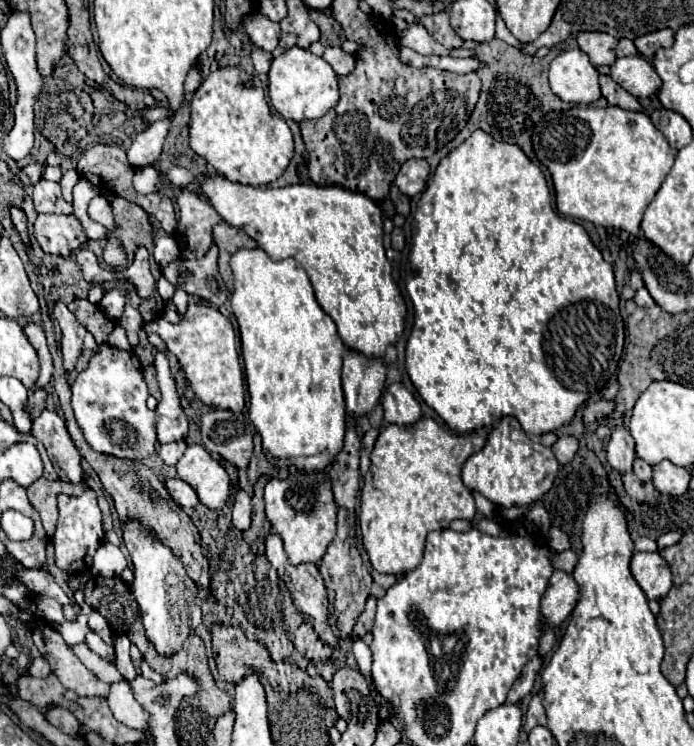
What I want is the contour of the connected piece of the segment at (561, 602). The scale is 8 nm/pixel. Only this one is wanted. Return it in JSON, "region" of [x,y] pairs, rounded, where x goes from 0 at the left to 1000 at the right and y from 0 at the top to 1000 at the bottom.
{"region":[[[797,765],[791,787],[780,800],[780,824],[785,830],[780,843],[785,846],[791,840],[808,838],[826,819],[831,803],[834,803],[834,790],[826,773],[814,765]]]}

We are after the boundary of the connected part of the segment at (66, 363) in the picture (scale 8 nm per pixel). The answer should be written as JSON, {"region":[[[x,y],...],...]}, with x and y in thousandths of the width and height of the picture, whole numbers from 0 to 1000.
{"region":[[[88,403],[79,406],[76,412],[76,425],[82,428],[85,438],[88,438],[88,473],[91,473],[91,492],[94,495],[105,495],[105,489],[111,487],[114,476],[117,476],[117,465],[120,465],[120,452],[122,452],[122,438],[114,436],[114,430],[108,428],[108,422],[97,414],[97,409],[91,409]]]}

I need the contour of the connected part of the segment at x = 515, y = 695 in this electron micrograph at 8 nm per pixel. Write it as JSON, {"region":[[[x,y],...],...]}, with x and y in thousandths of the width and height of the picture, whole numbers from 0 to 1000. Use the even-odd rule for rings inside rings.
{"region":[[[768,881],[768,883],[756,891],[756,897],[754,897],[751,905],[748,905],[748,910],[739,916],[739,921],[736,921],[728,942],[748,942],[756,932],[765,929],[768,916],[771,916],[771,908],[774,908],[774,899],[780,897],[780,889],[782,889],[780,881]]]}

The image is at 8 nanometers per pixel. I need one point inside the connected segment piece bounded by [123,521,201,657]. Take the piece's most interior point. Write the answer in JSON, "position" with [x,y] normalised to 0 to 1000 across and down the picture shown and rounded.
{"position":[244,811]}

